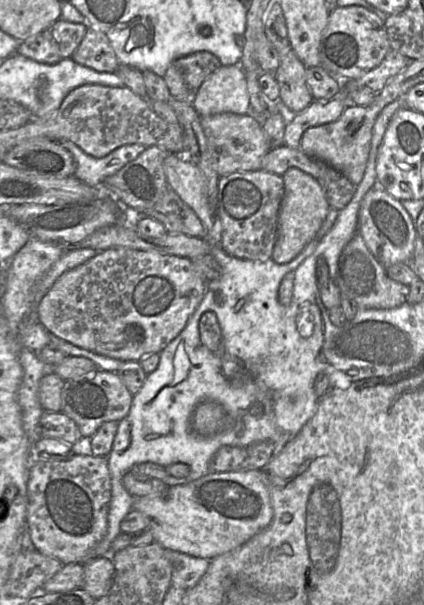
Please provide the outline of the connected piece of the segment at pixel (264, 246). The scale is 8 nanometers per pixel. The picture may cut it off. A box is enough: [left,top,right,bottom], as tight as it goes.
[217,171,284,261]

